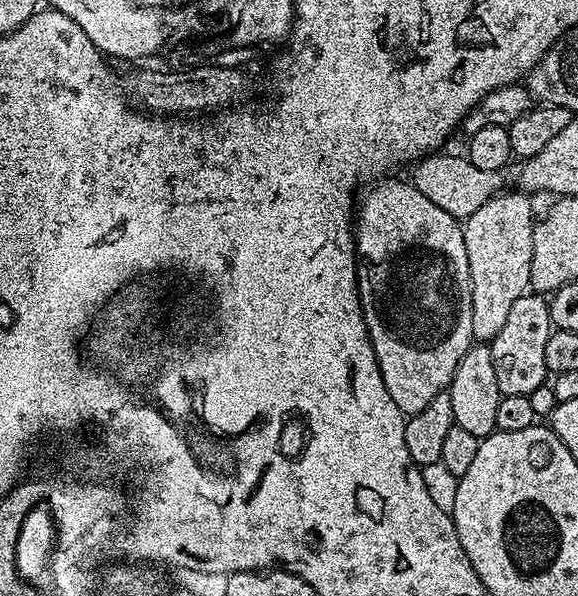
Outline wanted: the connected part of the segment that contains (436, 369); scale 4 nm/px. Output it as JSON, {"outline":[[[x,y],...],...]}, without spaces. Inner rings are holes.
{"outline":[[[385,180],[385,186],[379,190],[379,200],[383,200],[383,204],[377,206],[381,208],[369,208],[369,202],[365,206],[358,206],[353,232],[359,300],[363,303],[363,317],[371,335],[371,345],[379,363],[381,378],[385,378],[385,390],[389,390],[393,402],[397,402],[404,414],[410,414],[425,410],[425,406],[429,406],[437,394],[447,391],[475,335],[463,224],[453,214],[445,214],[441,206],[429,202],[429,198],[425,198],[425,194],[421,194],[421,190],[417,190],[414,184],[403,180]]]}

